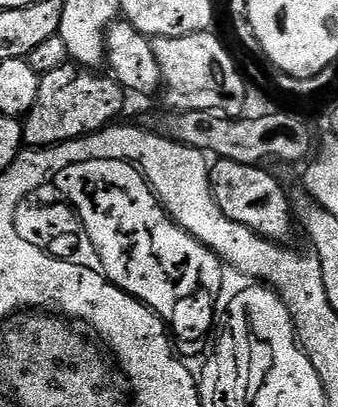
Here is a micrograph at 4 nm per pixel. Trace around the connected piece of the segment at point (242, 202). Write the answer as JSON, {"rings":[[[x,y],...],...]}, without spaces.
{"rings":[[[216,159],[209,168],[211,193],[220,212],[233,222],[253,230],[259,236],[276,242],[287,242],[291,236],[293,208],[283,193],[283,188],[267,173],[268,169],[253,164]]]}

